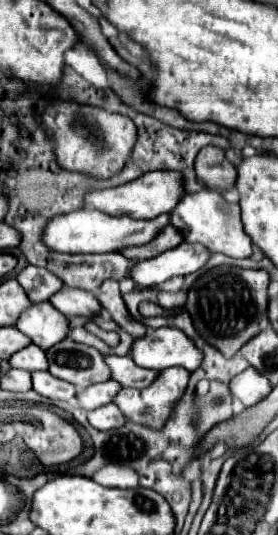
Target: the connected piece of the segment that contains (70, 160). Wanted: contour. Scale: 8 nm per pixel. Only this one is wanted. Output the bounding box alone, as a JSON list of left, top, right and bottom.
[39,101,135,177]

